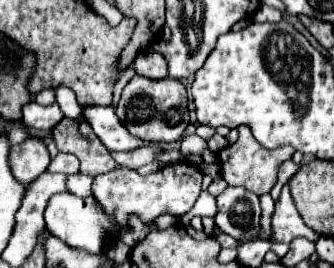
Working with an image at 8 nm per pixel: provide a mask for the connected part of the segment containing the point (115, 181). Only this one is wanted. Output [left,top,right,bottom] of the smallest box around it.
[92,161,202,227]

